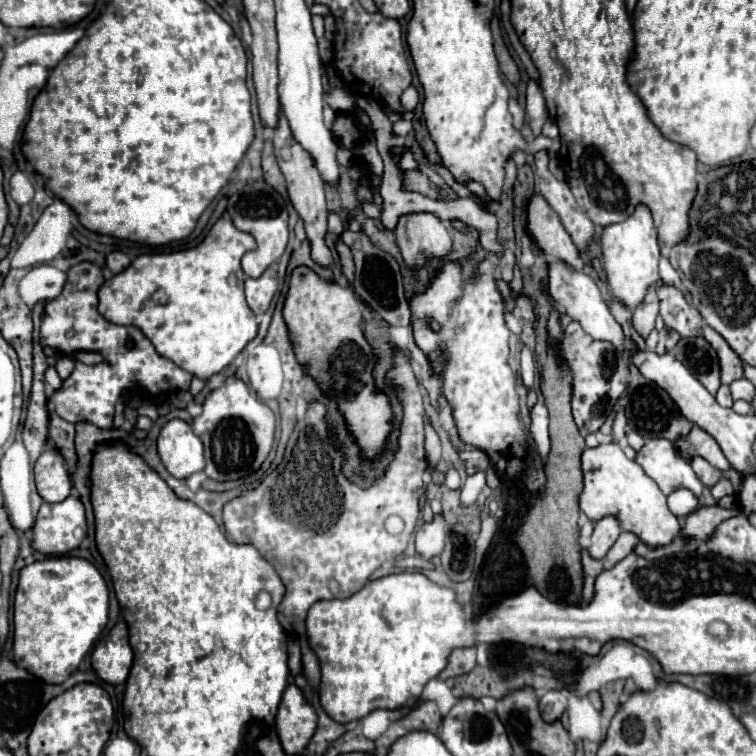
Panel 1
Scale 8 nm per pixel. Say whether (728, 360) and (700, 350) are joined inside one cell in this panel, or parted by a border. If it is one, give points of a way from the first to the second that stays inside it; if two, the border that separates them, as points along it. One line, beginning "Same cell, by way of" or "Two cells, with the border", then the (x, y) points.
Two cells, with the border (702, 337), (705, 340), (707, 340), (707, 342), (713, 347), (713, 350), (715, 350), (715, 352), (717, 353), (720, 366), (720, 381), (722, 383)

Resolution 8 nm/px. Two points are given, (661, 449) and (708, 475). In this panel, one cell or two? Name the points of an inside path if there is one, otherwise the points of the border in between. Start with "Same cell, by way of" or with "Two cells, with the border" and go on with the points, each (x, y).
Two cells, with the border (690, 461), (691, 466), (695, 471), (695, 474), (699, 477), (699, 480), (703, 484)

